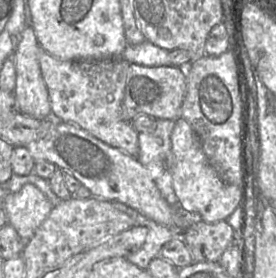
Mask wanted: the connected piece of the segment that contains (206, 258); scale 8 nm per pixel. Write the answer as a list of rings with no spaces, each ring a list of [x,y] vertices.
[[[200,221],[182,232],[193,262],[218,262],[223,252],[234,242],[234,230],[226,221]]]

